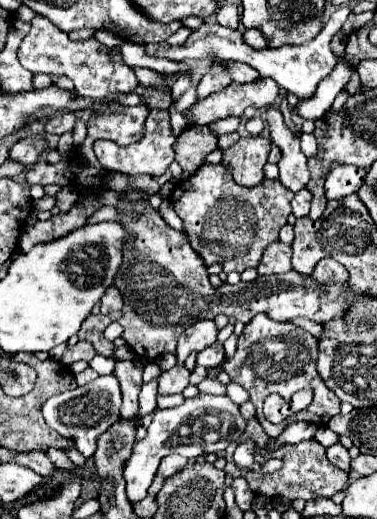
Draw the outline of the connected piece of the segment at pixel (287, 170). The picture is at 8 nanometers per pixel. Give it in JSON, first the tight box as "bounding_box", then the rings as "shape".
{"bounding_box":[268,109,310,193],"shape":[[[268,109],[268,123],[270,123],[270,137],[272,143],[276,143],[282,149],[282,159],[278,163],[280,169],[280,183],[298,193],[306,187],[310,181],[310,173],[306,167],[306,155],[300,151],[300,139],[290,133],[290,129],[284,125],[282,113],[278,109]]]}

